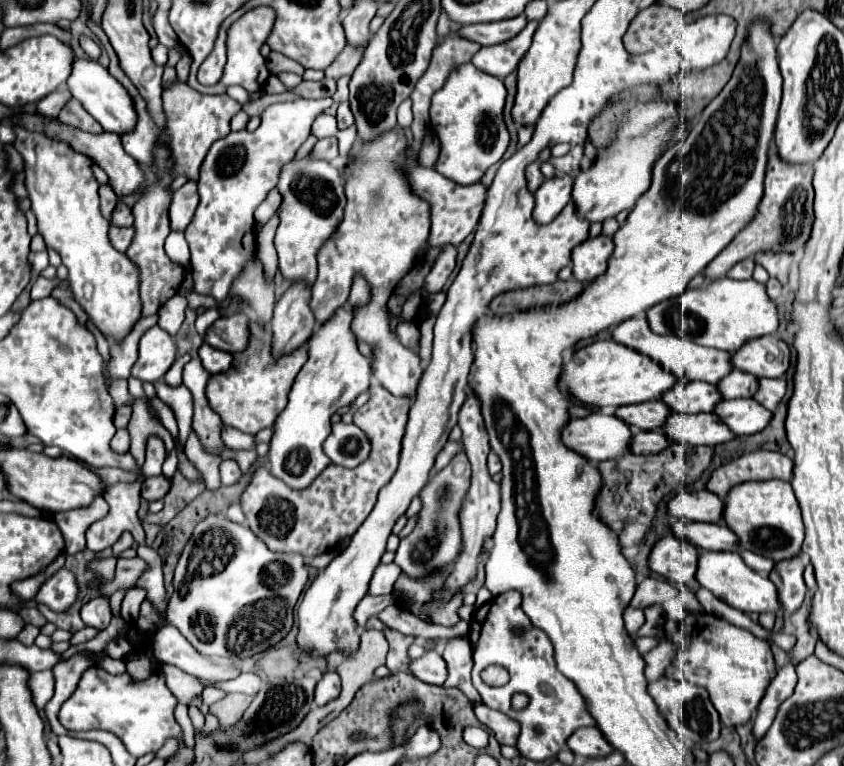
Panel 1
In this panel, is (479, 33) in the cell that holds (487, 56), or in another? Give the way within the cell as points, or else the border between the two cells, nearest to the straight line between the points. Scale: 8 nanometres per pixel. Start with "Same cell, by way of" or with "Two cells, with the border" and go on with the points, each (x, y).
Two cells, with the border (481, 46), (505, 43), (517, 37), (518, 33), (521, 33), (529, 22)

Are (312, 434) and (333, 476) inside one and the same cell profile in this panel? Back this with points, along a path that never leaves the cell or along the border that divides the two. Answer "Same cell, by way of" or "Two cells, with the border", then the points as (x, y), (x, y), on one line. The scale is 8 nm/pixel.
Two cells, with the border (268, 469), (274, 477), (286, 483), (290, 489), (308, 490), (310, 485), (320, 476), (320, 473), (332, 464)

